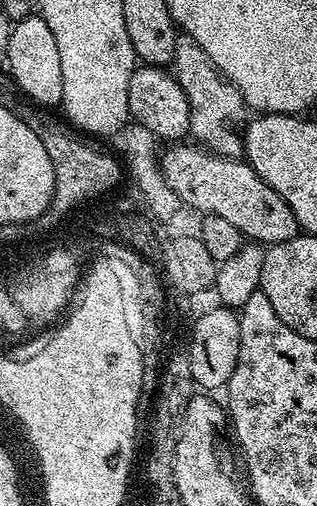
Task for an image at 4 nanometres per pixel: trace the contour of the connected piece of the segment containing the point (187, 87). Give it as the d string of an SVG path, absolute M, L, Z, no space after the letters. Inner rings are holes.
M187 36L177 37L170 66L178 82L182 84L182 90L186 92L186 100L190 104L191 137L221 156L239 159L242 154L241 135L228 134L228 129L235 122L243 123L244 114L246 115L244 97L240 95L236 85L228 81L209 60L204 49Z

